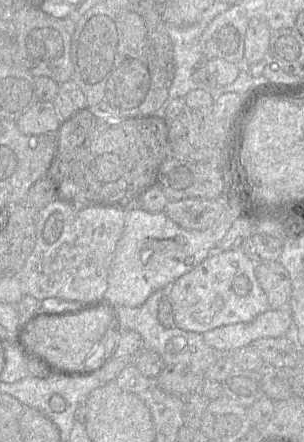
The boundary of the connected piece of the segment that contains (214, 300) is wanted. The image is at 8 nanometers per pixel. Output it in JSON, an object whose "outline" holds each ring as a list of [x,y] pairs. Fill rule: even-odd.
{"outline":[[[241,249],[214,251],[198,266],[177,279],[167,290],[167,296],[172,306],[175,326],[201,334],[221,326],[250,322],[269,310],[267,296],[255,275],[255,264]]]}

